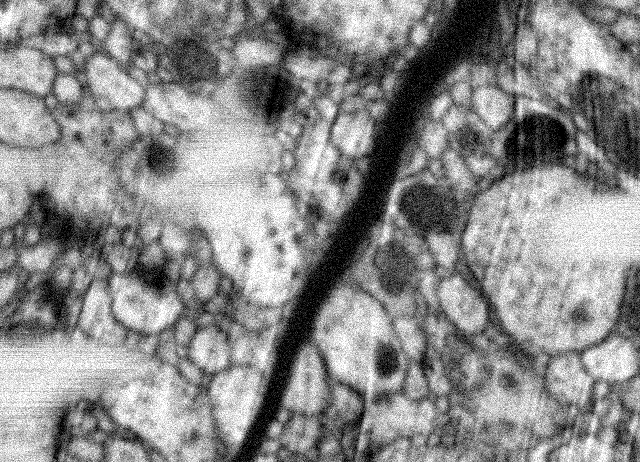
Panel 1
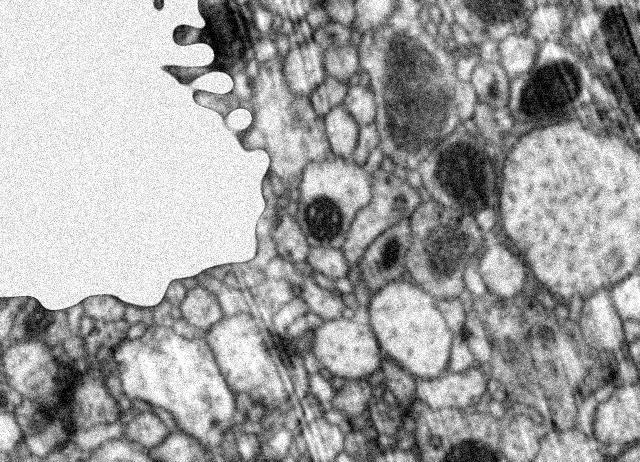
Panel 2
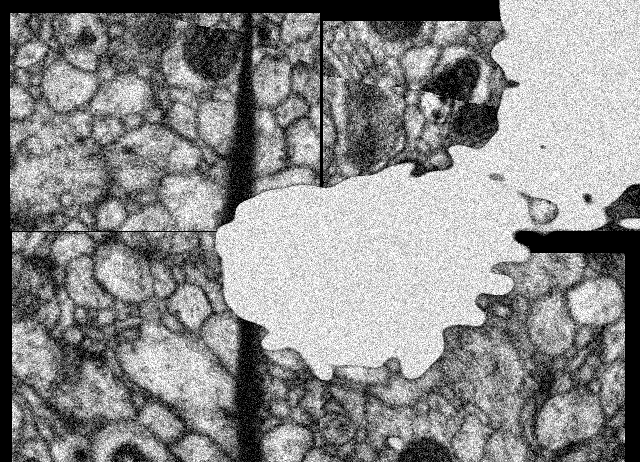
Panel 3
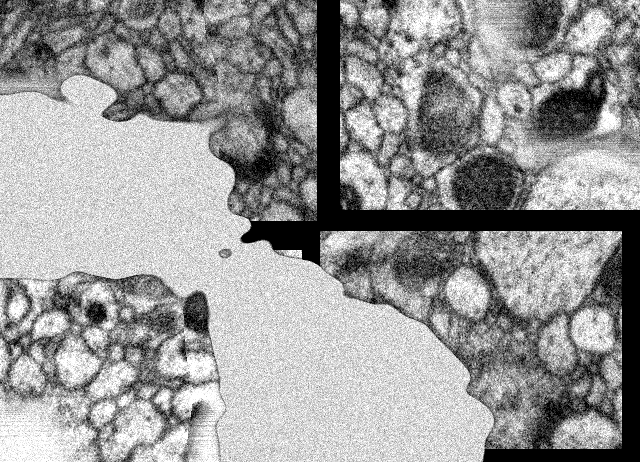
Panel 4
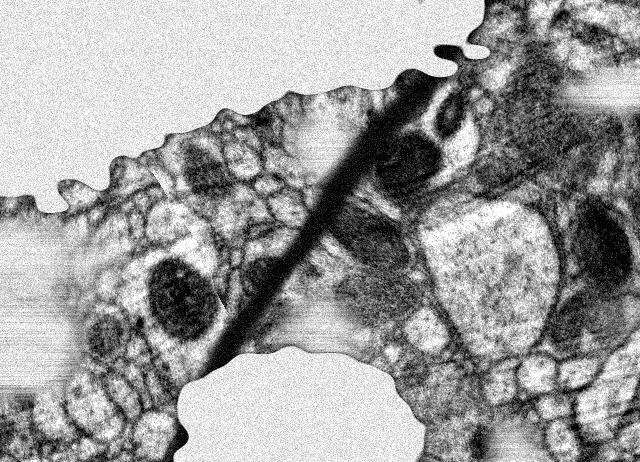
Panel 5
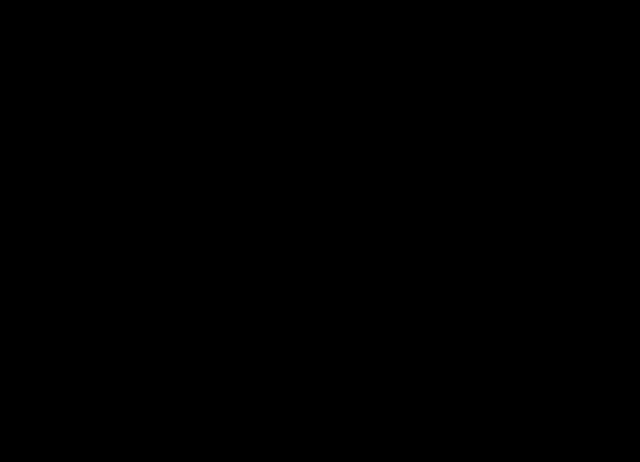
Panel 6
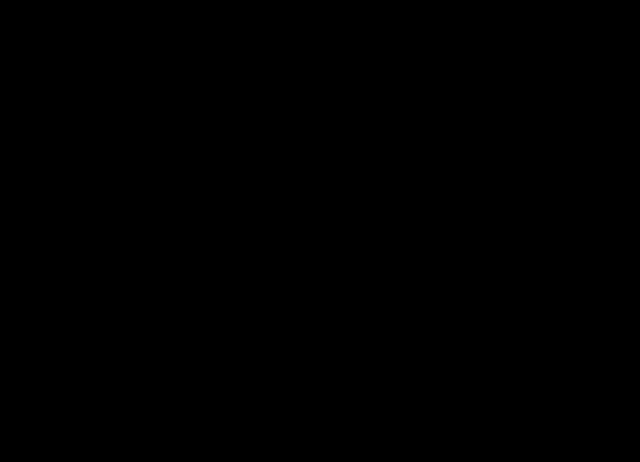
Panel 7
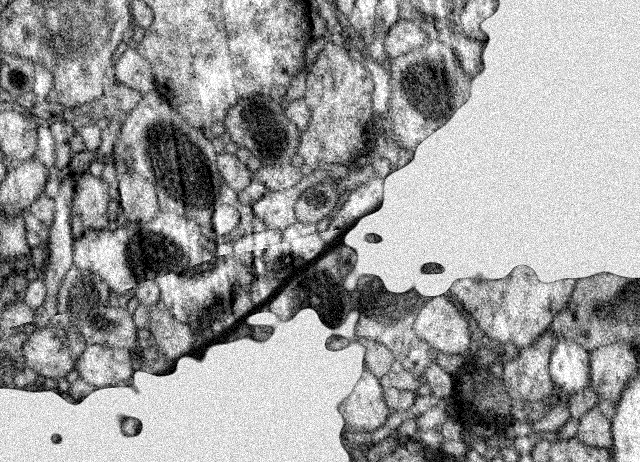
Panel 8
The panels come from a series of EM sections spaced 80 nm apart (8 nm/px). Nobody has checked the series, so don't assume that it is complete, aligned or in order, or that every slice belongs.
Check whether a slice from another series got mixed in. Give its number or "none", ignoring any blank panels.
none

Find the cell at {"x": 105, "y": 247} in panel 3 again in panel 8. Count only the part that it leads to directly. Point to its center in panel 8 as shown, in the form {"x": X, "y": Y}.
{"x": 99, "y": 366}

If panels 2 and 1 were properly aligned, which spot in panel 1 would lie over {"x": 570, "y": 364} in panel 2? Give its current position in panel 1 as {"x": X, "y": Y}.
{"x": 530, "y": 411}

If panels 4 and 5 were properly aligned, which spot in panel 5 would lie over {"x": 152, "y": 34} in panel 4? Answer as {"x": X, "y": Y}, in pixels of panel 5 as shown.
{"x": 124, "y": 366}

